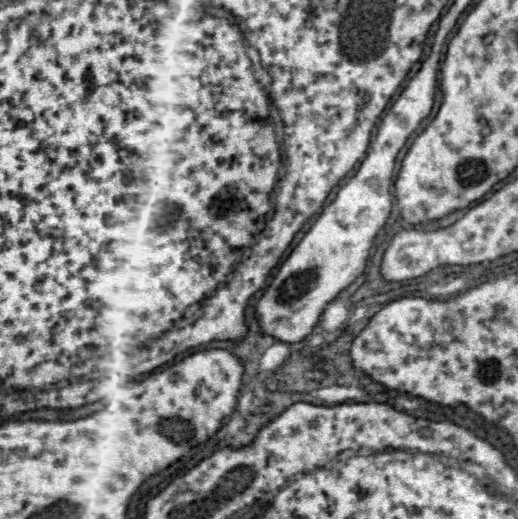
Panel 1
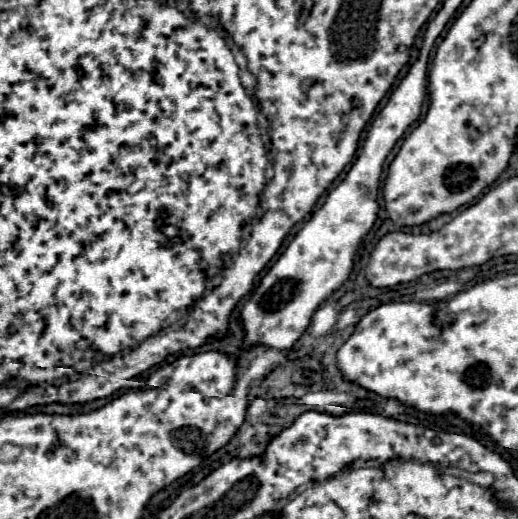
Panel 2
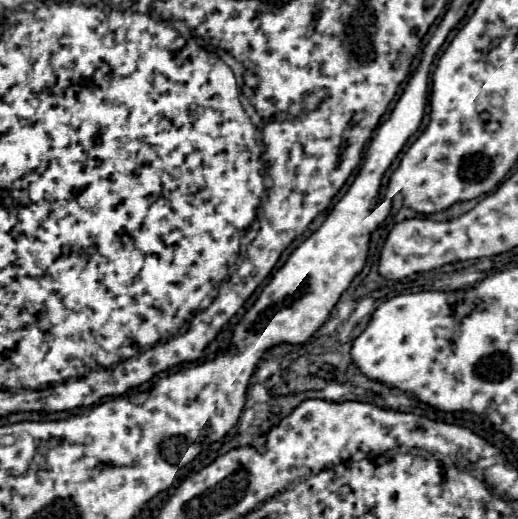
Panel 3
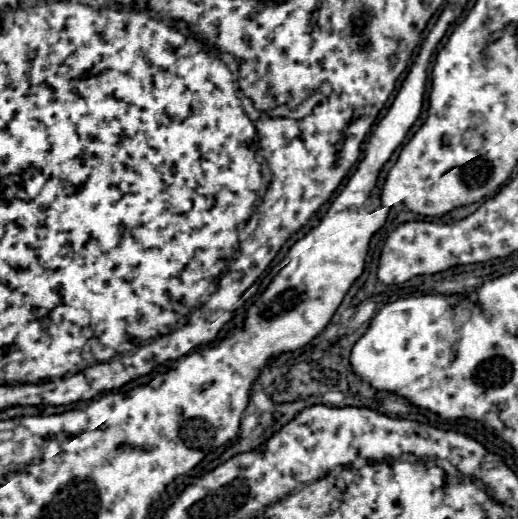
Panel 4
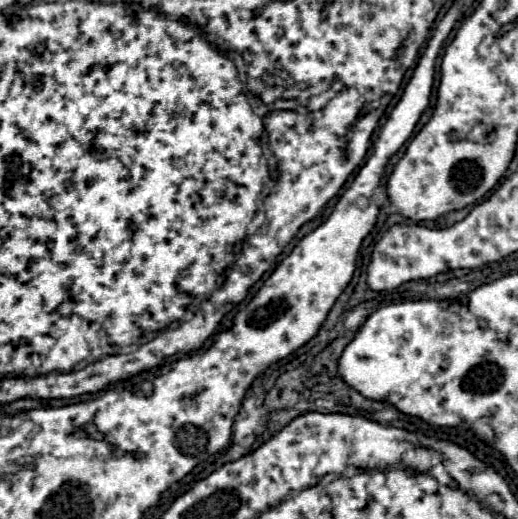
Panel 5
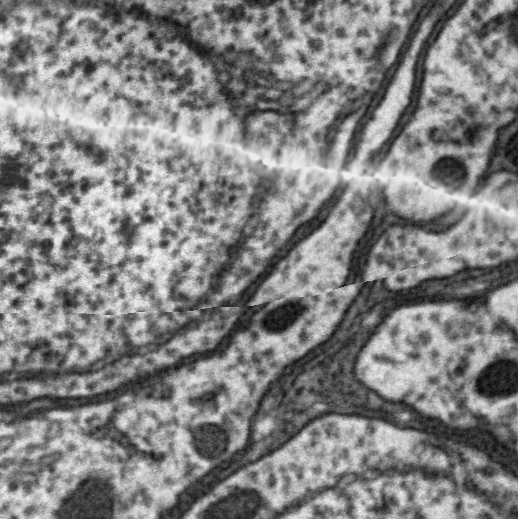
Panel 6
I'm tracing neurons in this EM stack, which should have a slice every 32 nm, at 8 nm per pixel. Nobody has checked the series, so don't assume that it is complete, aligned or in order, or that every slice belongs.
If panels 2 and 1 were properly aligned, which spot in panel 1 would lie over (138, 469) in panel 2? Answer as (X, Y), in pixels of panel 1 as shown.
(128, 460)

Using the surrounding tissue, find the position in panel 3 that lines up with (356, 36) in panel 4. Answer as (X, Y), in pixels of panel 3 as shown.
(357, 41)

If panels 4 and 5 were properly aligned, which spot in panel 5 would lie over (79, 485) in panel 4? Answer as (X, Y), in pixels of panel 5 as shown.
(70, 491)

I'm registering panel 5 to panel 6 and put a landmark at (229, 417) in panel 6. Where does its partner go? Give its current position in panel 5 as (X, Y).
(211, 417)

